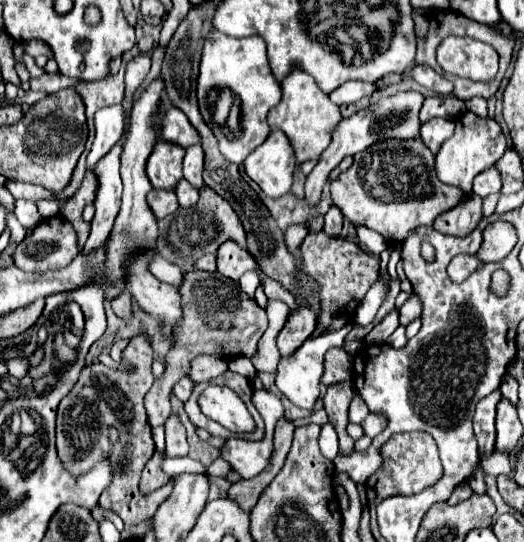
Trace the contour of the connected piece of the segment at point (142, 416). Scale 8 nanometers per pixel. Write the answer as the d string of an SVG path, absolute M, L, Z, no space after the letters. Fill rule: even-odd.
M137 334L137 368L133 374L115 372L101 364L85 366L73 390L59 402L57 408L57 456L71 476L81 476L89 472L97 462L113 462L113 480L103 490L99 504L121 516L125 526L141 524L149 520L159 504L169 498L175 478L171 478L163 488L151 494L139 492L141 470L155 452L151 438L151 426L143 408L143 398L153 386L153 348L145 334ZM109 428L117 428L119 440L109 440Z

